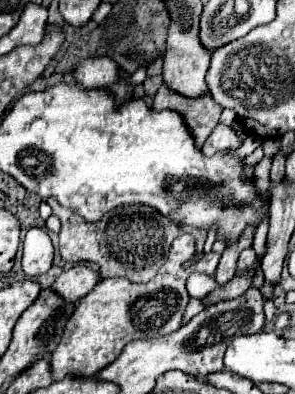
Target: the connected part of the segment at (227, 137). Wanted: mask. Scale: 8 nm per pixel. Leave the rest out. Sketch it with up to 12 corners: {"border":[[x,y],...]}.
{"border":[[218,124],[202,150],[212,156],[240,148],[242,140],[230,126]]}

